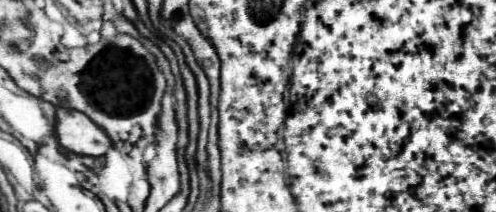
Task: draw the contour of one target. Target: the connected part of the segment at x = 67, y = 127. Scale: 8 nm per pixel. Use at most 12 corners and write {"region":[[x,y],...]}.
{"region":[[57,107],[55,135],[77,155],[101,157],[111,147],[87,115]]}

